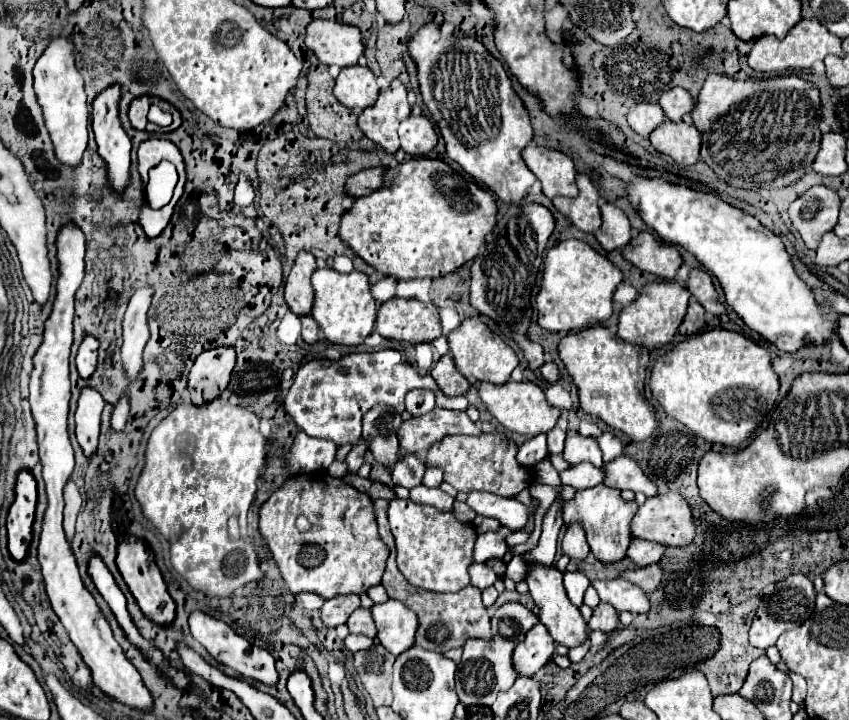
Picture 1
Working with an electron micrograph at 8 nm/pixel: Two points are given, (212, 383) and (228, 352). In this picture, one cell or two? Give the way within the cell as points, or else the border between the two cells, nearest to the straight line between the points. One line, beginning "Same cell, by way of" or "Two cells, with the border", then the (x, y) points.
Same cell, by way of (214, 375)

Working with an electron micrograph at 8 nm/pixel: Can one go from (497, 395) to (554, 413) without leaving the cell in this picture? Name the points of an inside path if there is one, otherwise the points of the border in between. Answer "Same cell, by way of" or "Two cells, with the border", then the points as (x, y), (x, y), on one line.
Same cell, by way of (522, 397), (538, 411)

